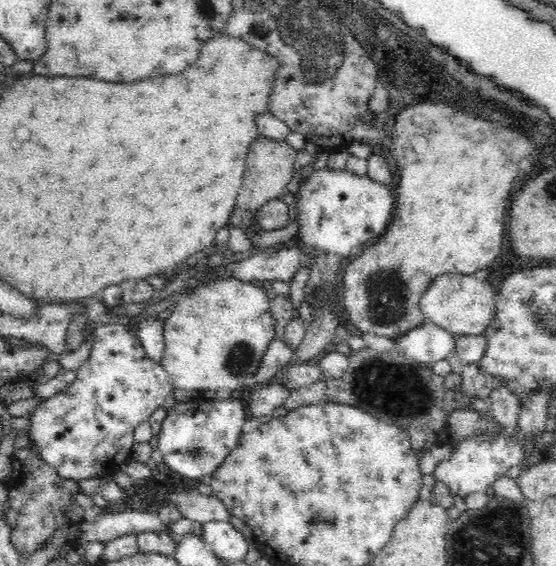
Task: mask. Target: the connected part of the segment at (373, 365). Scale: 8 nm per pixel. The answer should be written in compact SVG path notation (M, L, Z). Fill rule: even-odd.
M367 346L366 349L355 351L349 356L349 366L343 376L337 379L326 377L324 381L328 385L325 402L352 405L373 417L399 425L409 433L411 446L416 453L437 442L437 436L445 430L449 416L457 410L468 408L473 401L459 391L445 388L443 376L430 370L427 362L413 362L395 349L381 353Z

